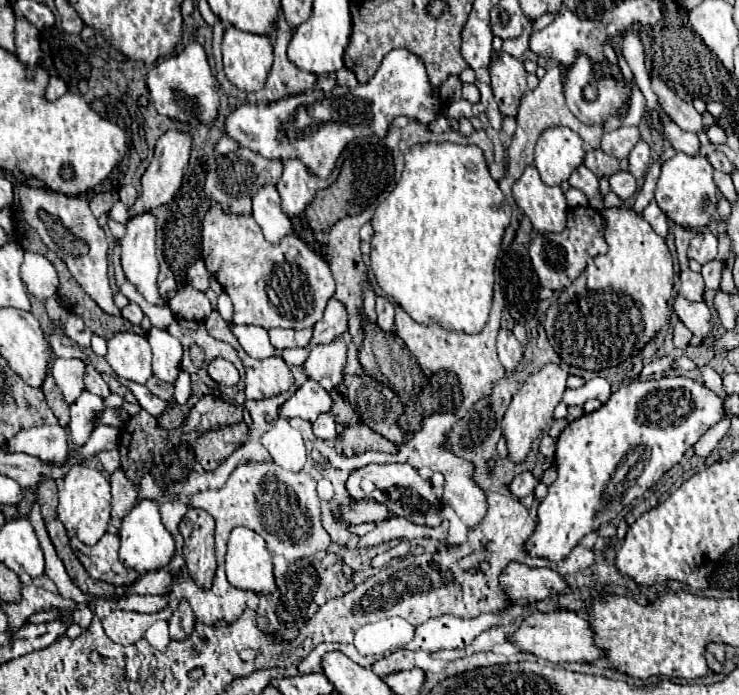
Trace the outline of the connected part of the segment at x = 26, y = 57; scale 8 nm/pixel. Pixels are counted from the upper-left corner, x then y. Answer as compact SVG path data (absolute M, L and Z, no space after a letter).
M17 18L15 24L15 56L29 70L41 64L41 48L39 48L39 30L27 22L25 18Z

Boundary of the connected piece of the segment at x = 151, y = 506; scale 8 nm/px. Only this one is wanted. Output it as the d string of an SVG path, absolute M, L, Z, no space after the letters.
M141 500L133 506L133 510L123 518L119 538L121 538L119 560L123 562L125 568L135 570L137 574L147 574L147 572L153 572L153 570L161 570L175 556L173 536L161 524L159 506L153 500Z

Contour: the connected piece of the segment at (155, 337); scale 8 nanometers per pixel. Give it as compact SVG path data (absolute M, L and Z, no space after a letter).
M157 328L149 330L147 340L153 350L153 374L167 384L175 384L181 370L181 342Z

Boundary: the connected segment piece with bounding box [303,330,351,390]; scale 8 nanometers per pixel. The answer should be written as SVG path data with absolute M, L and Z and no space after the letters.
M345 330L329 344L319 344L311 348L303 370L309 378L315 378L325 390L335 390L343 382L343 368L347 362L347 346L351 342Z

